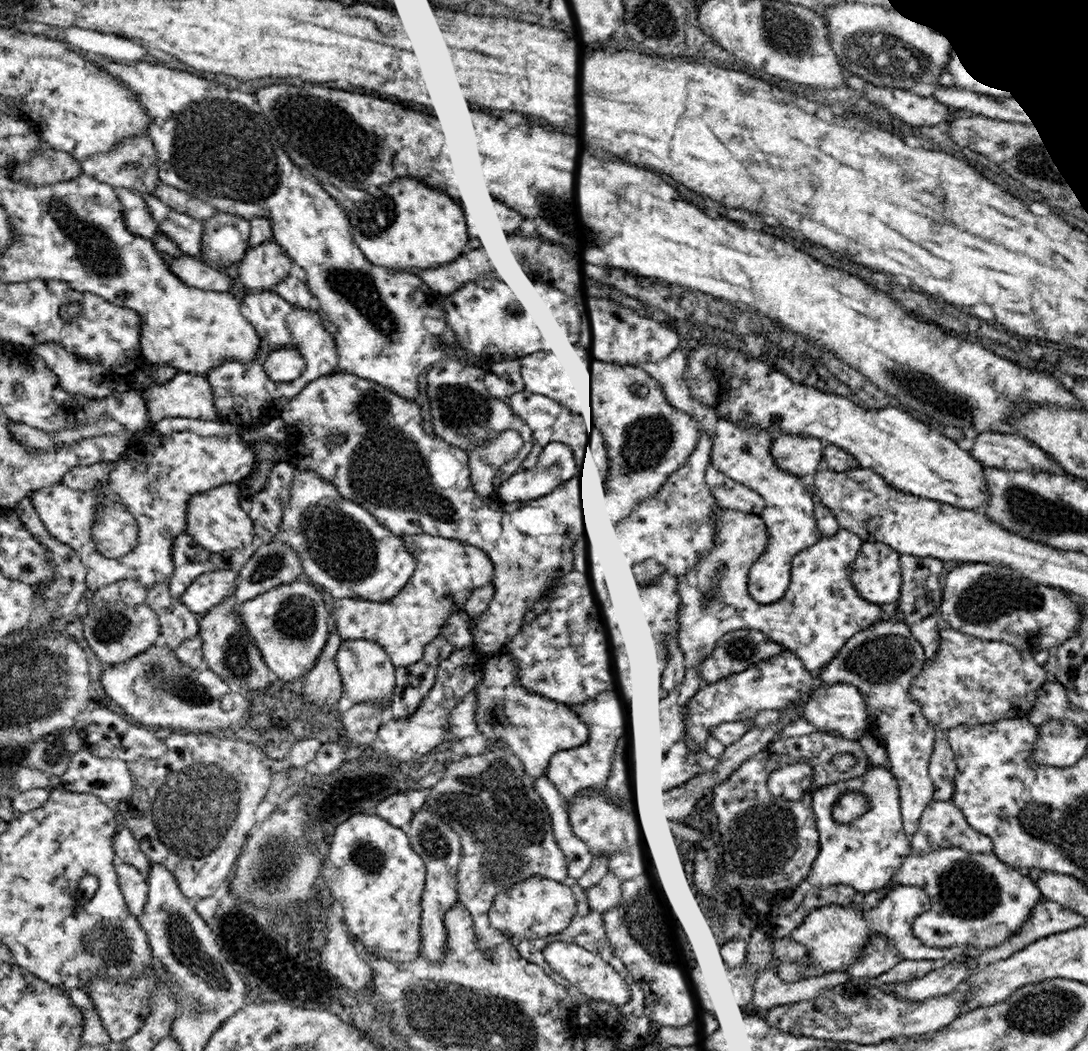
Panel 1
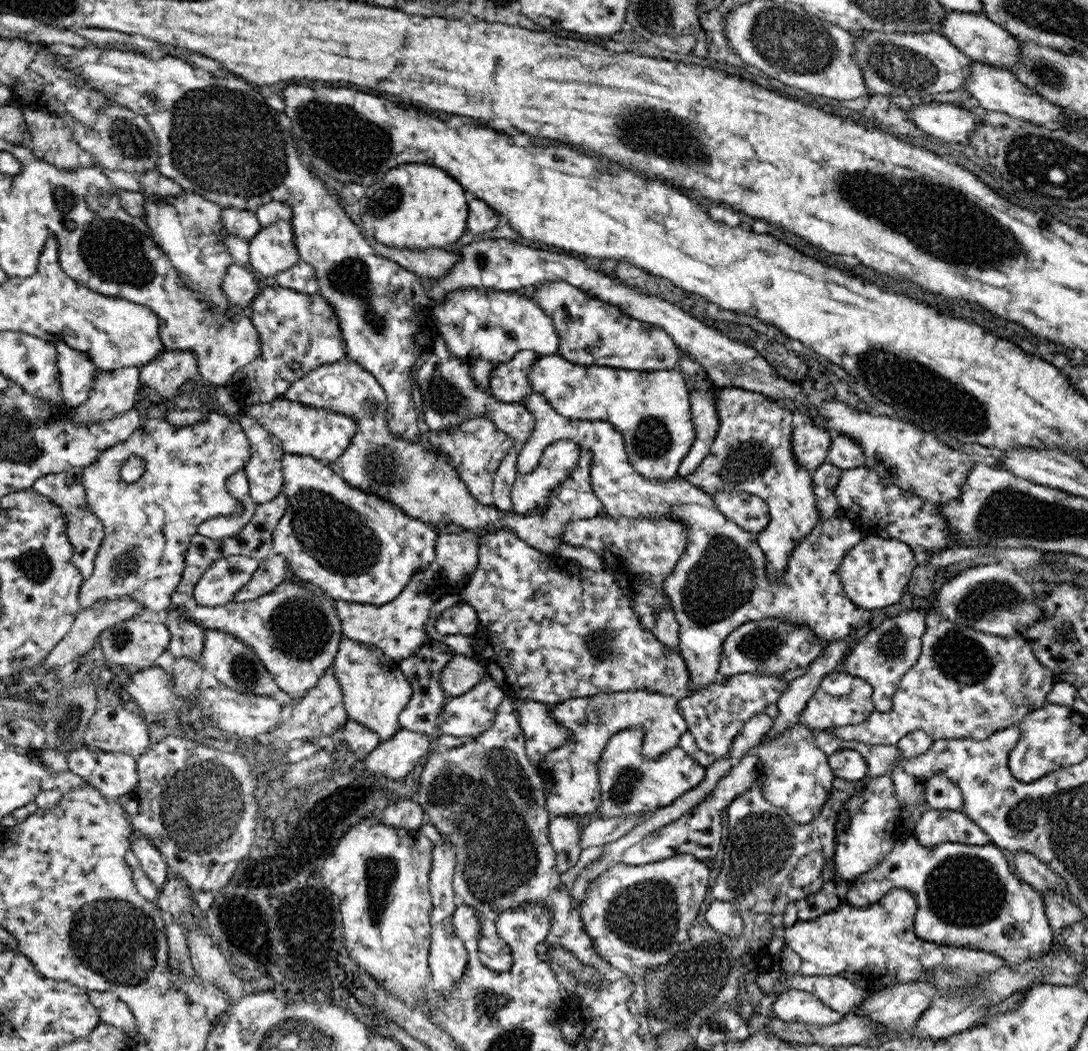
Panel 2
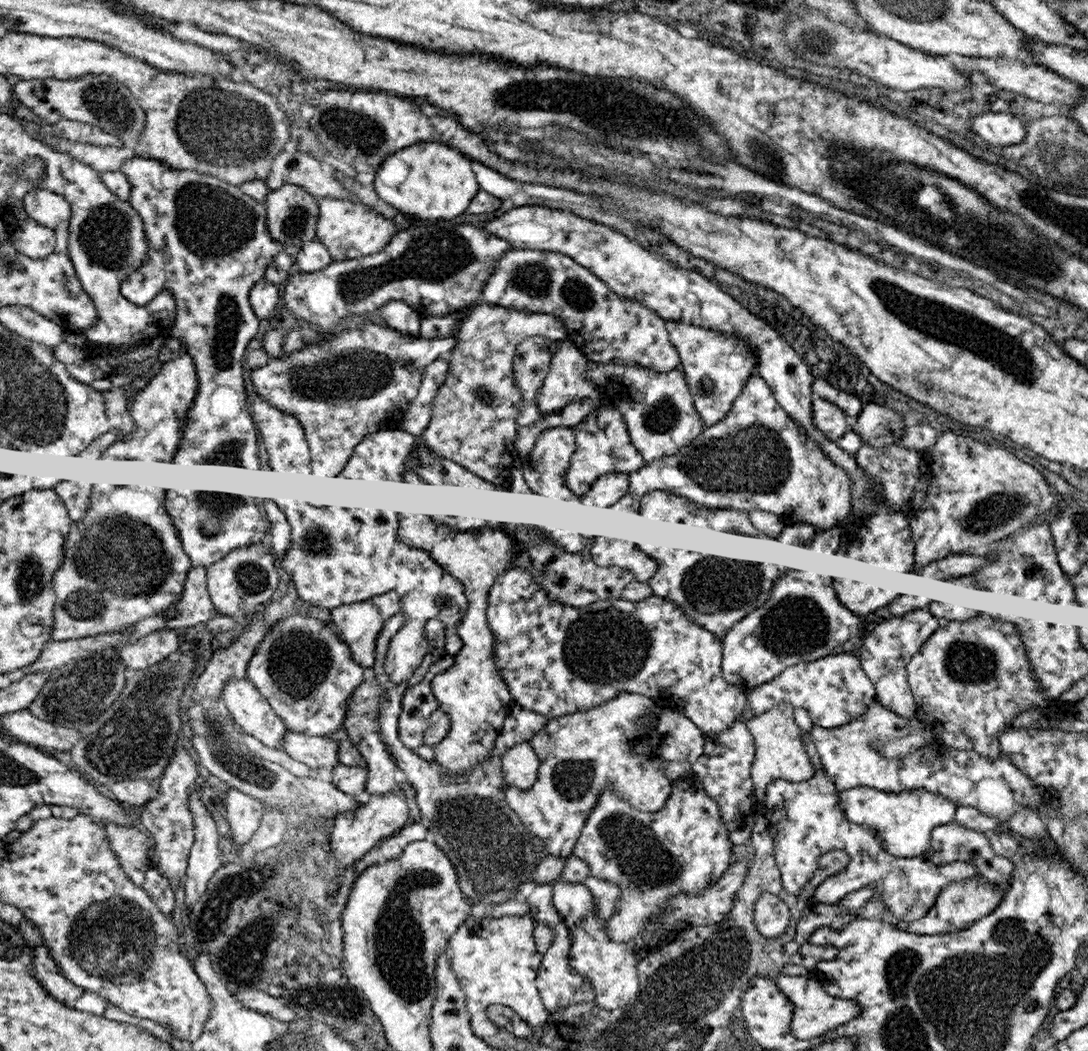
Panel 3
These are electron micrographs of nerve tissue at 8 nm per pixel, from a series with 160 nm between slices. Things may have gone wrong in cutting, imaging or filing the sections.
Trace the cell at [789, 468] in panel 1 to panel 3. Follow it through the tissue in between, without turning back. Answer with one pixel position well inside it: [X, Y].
[829, 419]

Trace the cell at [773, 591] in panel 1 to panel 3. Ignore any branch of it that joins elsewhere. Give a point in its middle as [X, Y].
[757, 458]

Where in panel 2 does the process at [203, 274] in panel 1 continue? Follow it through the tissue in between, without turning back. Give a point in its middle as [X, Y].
[239, 288]

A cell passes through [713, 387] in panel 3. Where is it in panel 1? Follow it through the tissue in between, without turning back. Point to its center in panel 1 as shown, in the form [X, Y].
[677, 528]

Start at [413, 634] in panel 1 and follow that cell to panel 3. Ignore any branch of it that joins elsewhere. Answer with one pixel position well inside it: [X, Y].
[359, 625]

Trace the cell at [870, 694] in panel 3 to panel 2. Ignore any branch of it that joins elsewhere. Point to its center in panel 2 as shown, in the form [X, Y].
[841, 700]

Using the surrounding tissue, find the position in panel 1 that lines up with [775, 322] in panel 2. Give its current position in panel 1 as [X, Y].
[781, 319]

